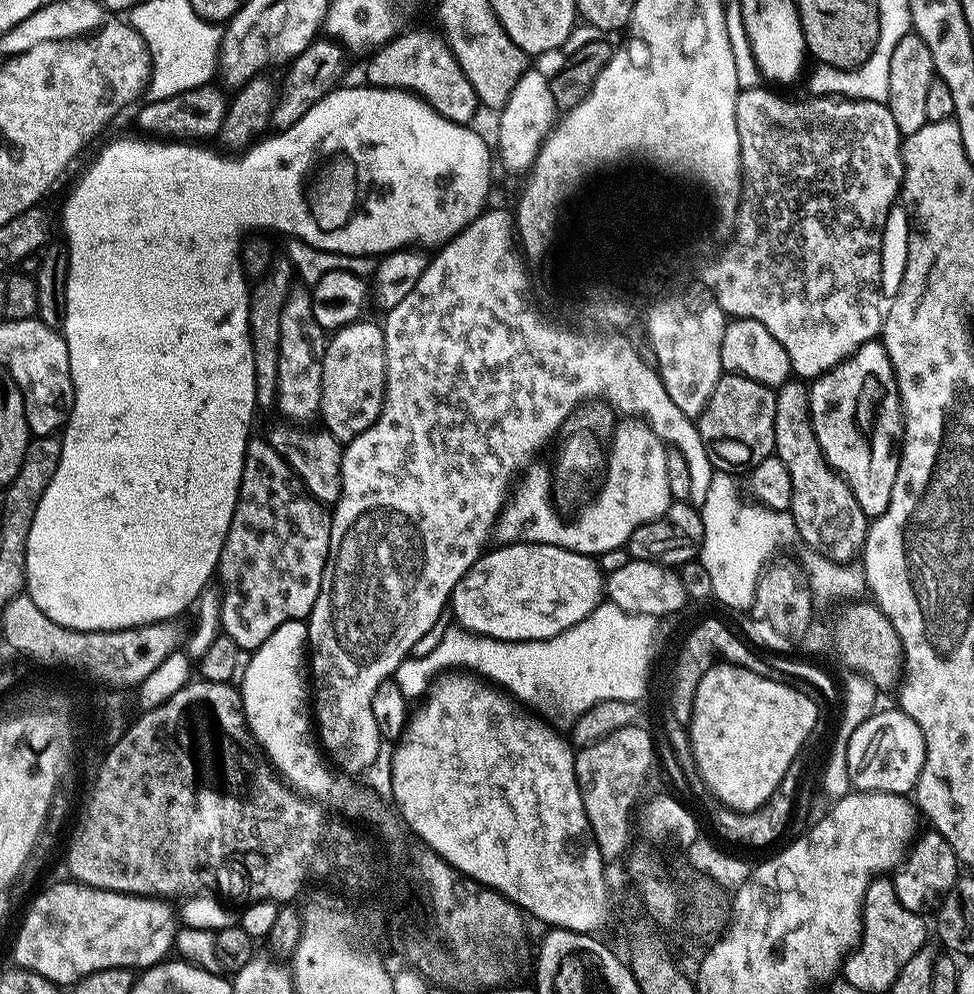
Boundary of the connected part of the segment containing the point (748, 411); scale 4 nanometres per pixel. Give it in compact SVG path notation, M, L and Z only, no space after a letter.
M731 374L721 375L720 381L714 386L714 394L710 394L710 402L704 407L704 413L698 418L698 427L700 429L700 437L702 442L708 445L708 451L717 461L720 460L724 464L733 464L734 467L740 468L743 464L753 466L762 462L767 456L773 455L776 451L776 443L774 442L774 418L776 417L776 392L767 388L765 384L754 382L745 376L733 376Z

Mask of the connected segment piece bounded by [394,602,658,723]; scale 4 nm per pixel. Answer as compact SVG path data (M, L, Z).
M601 602L589 616L582 618L582 622L570 626L570 630L562 630L562 634L554 638L545 640L495 640L489 636L473 636L471 632L465 632L458 626L451 626L444 633L442 642L438 643L434 650L425 656L417 655L415 658L402 661L396 668L394 681L407 698L420 695L423 697L445 674L453 670L467 670L499 686L505 693L511 694L525 705L538 706L544 703L554 706L563 715L563 720L571 723L573 718L590 710L590 706L612 700L608 697L608 691L616 688L616 684L620 684L620 676L624 676L624 672L634 671L634 662L640 660L638 653L641 650L649 657L653 655L652 643L656 640L656 624L658 624L657 617L634 614L622 610L617 604Z

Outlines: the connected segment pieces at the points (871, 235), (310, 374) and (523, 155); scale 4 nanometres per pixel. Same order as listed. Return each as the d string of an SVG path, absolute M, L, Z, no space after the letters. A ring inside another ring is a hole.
M764 86L745 88L738 94L736 121L738 122L740 165L742 167L742 199L738 206L743 208L744 216L740 216L740 244L736 244L736 252L732 252L732 268L727 268L726 265L723 265L715 273L716 292L714 292L714 299L718 301L722 311L729 317L738 320L762 322L762 326L766 326L766 330L770 330L770 334L774 334L774 338L778 338L778 342L782 342L782 350L786 350L786 354L790 358L793 373L800 378L815 378L822 375L823 372L830 371L836 364L841 364L853 352L857 352L861 346L868 343L869 340L877 339L881 335L884 327L884 313L886 311L885 305L883 303L880 305L880 275L884 272L884 227L888 224L888 215L892 212L892 203L898 200L904 187L904 149L898 126L894 126L894 114L890 114L887 104L879 104L869 100L845 100L839 96L808 96L803 99L787 100L786 97L779 96L776 92L767 92Z
M296 286L288 293L282 312L282 342L278 350L278 390L276 408L288 420L316 420L322 402L322 358L326 343L326 330L318 326L312 309L312 294L307 287Z
M525 70L518 78L516 85L510 90L510 98L506 98L504 107L499 109L498 116L500 121L496 124L496 146L494 148L500 151L500 160L512 172L525 173L536 160L537 150L544 143L545 137L552 131L557 119L558 102L554 98L554 94L550 94L550 86L548 85L549 77L543 76L540 72L531 72Z

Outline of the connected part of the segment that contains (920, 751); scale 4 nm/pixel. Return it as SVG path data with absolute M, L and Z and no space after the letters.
M892 706L885 712L873 711L854 730L854 734L848 739L848 773L852 788L857 792L889 792L899 796L911 793L915 789L920 771L924 765L924 739L922 730L918 730L918 724L914 722L899 707Z

